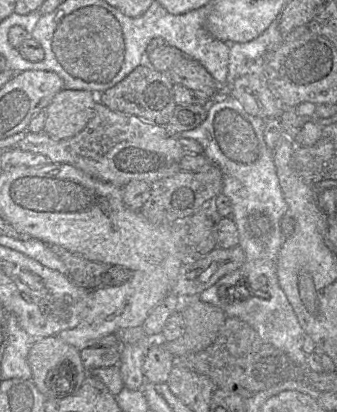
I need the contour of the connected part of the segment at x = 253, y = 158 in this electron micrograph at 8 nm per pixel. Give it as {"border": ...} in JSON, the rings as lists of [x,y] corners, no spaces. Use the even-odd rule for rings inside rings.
{"border":[[[276,19],[255,39],[245,43],[230,43],[228,74],[224,86],[220,86],[220,96],[214,98],[207,110],[206,119],[198,127],[177,136],[198,141],[203,147],[203,154],[221,170],[221,193],[231,202],[231,218],[239,234],[238,245],[245,253],[245,262],[239,269],[221,277],[200,293],[198,298],[221,308],[228,318],[235,317],[248,323],[264,342],[283,351],[298,364],[307,364],[307,354],[300,346],[300,336],[304,331],[278,282],[277,258],[285,239],[280,221],[288,211],[288,205],[280,187],[273,151],[264,140],[267,119],[245,112],[242,105],[229,95],[228,90],[236,78],[246,74],[264,79],[265,53],[283,41],[298,38],[308,30],[303,25],[283,37]]]}

